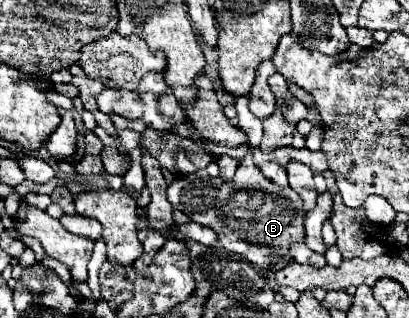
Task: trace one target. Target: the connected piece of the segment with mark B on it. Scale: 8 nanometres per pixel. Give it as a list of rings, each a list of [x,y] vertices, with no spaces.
[[[251,157],[239,163],[233,181],[209,177],[209,173],[201,169],[195,175],[177,177],[167,187],[167,197],[171,205],[189,215],[191,221],[213,229],[225,251],[245,257],[259,269],[279,271],[287,267],[293,263],[291,245],[305,241],[303,199],[291,191],[291,187],[273,185]]]

